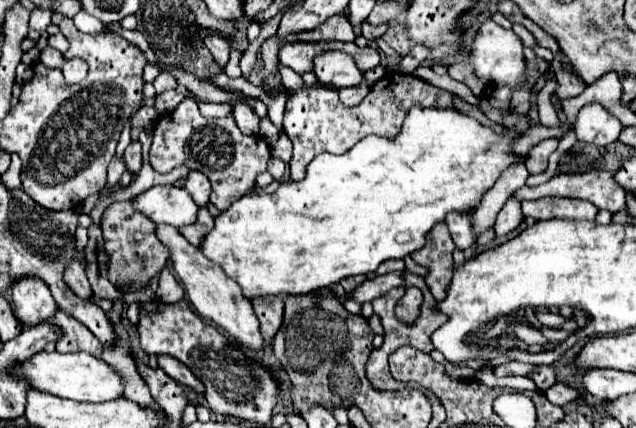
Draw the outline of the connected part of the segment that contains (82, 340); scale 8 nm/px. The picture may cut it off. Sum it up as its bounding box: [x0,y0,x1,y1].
[45,310,101,356]

